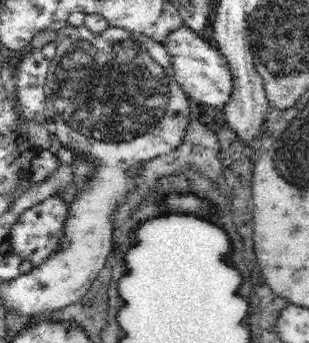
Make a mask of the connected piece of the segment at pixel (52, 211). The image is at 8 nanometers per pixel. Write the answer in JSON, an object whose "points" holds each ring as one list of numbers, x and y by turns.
{"points":[[60,195,48,197,36,206,25,210,12,225,7,241,11,247,20,255,22,261,27,260,33,268,44,262,52,251,57,247,63,236,64,225,69,212,66,201]]}

